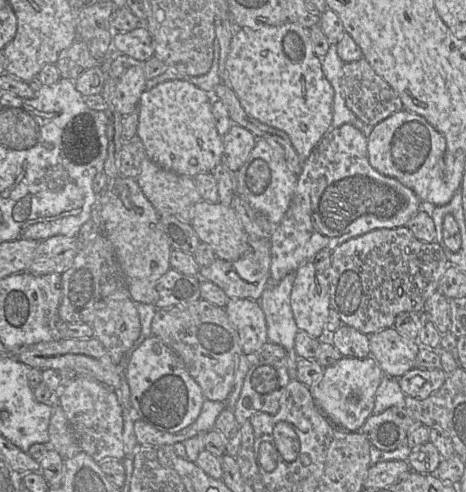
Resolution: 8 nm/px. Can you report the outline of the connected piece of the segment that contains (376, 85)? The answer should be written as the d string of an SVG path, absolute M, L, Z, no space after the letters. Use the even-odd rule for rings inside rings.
M365 58L343 64L342 90L346 106L365 124L375 126L404 109L398 94L370 66Z

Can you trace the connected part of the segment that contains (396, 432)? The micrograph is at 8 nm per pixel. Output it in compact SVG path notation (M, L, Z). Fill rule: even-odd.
M392 406L380 414L371 414L361 431L371 445L383 451L393 451L407 445L407 436L416 426L417 421L405 406Z

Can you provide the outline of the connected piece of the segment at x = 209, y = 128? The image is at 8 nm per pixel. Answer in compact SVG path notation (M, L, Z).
M164 81L141 94L138 115L136 135L144 145L146 157L160 167L180 176L194 177L211 173L221 164L223 138L215 126L210 93L188 81Z

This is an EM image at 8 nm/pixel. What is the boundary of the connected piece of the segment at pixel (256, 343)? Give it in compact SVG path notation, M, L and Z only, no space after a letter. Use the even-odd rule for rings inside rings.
M230 298L224 309L246 356L254 354L268 342L266 319L258 301Z

